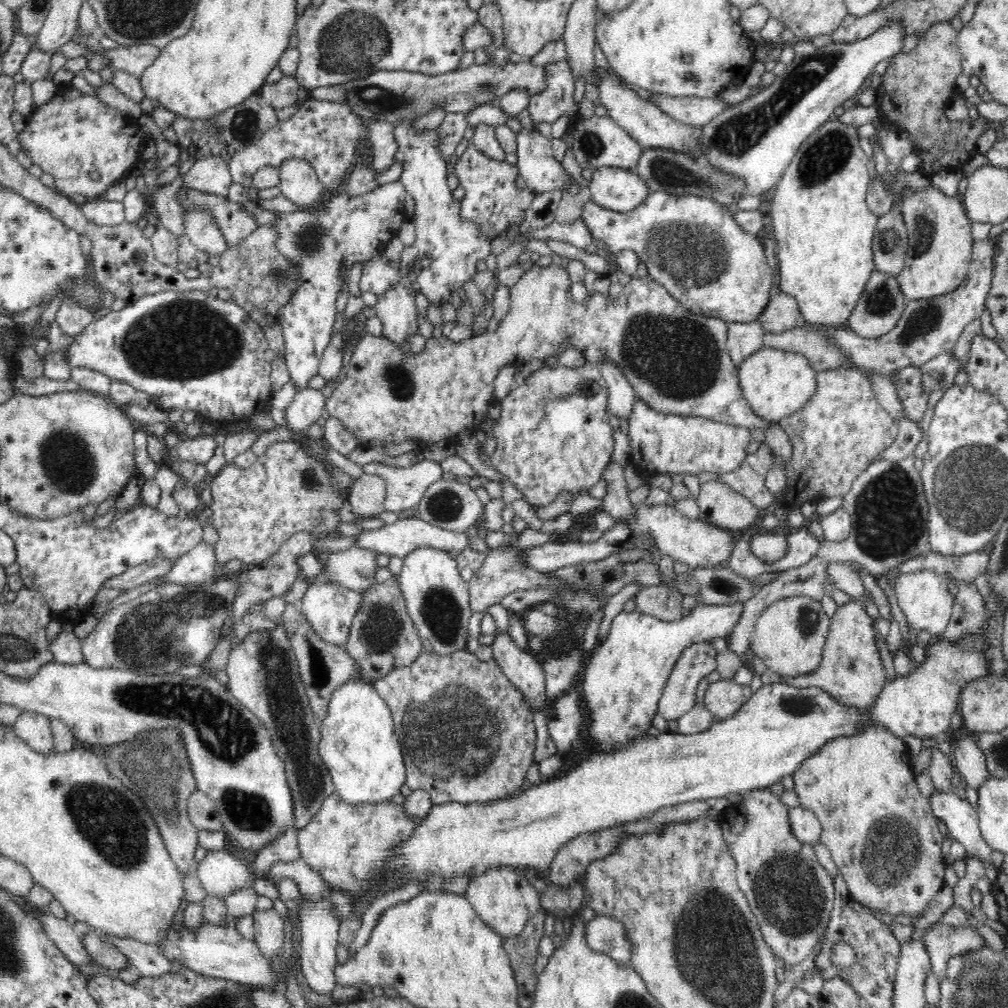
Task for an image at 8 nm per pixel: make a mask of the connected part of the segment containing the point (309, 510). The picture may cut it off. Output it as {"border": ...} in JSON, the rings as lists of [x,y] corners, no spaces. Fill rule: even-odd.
{"border":[[[293,441],[274,442],[266,448],[264,454],[257,456],[256,462],[249,467],[240,468],[234,463],[227,464],[209,478],[209,488],[213,497],[213,527],[219,537],[215,543],[217,565],[223,568],[230,560],[238,559],[245,567],[262,563],[274,556],[274,553],[293,534],[310,531],[314,544],[333,533],[340,524],[340,517],[334,510],[342,508],[344,497],[333,490],[329,470],[307,453],[302,443]]]}

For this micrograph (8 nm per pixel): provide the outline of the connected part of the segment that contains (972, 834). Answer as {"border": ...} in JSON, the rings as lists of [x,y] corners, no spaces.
{"border":[[[935,790],[929,802],[932,813],[948,827],[948,833],[954,841],[962,843],[967,852],[982,862],[990,858],[993,850],[979,830],[977,808],[970,805],[970,802],[955,790]]]}

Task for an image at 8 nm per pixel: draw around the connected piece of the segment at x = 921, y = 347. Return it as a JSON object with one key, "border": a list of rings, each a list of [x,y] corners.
{"border":[[[983,239],[976,240],[972,246],[972,254],[970,258],[970,264],[966,279],[958,286],[957,290],[950,292],[950,294],[942,294],[942,296],[936,296],[936,298],[924,298],[924,300],[909,300],[907,306],[898,322],[896,328],[880,336],[880,338],[863,338],[850,328],[843,326],[813,326],[802,322],[798,328],[804,326],[806,328],[815,330],[825,330],[830,337],[830,343],[838,345],[840,351],[850,357],[850,361],[857,366],[862,366],[867,370],[873,370],[876,374],[881,374],[891,381],[894,380],[894,374],[898,368],[904,368],[904,366],[924,366],[932,358],[938,357],[940,354],[945,354],[950,351],[956,342],[961,338],[962,330],[976,319],[981,318],[982,312],[985,310],[986,300],[990,290],[992,289],[992,282],[995,276],[994,272],[994,258],[998,254],[996,249],[996,239]]]}

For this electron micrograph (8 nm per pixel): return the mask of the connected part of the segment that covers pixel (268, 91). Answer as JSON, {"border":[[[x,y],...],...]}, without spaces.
{"border":[[[285,76],[275,84],[265,83],[258,94],[276,110],[299,104],[302,100],[303,89],[294,76]]]}

